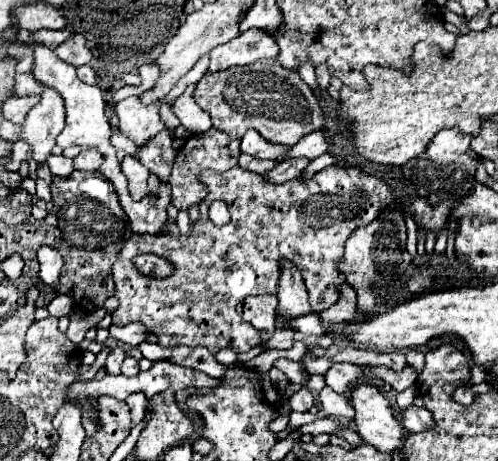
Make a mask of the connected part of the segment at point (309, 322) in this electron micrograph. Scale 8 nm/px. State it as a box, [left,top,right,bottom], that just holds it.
[290,313,326,335]

